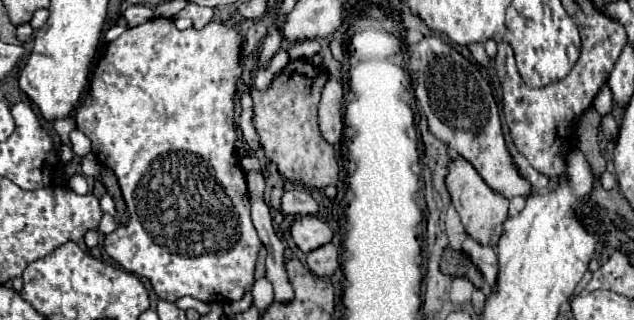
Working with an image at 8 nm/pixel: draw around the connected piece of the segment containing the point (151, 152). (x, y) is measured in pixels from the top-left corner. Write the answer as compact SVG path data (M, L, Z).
M151 19L143 25L129 27L121 37L115 41L107 43L107 49L103 57L97 61L97 67L93 71L91 87L85 97L85 101L79 105L75 111L75 121L77 129L81 129L93 143L93 153L95 157L113 169L119 187L123 191L123 199L127 203L129 211L129 223L125 227L117 227L111 235L105 237L103 251L107 257L117 261L123 269L137 273L139 277L145 277L151 285L153 291L165 299L165 301L177 301L179 297L191 295L203 303L227 303L227 301L239 301L247 291L253 289L253 271L255 271L255 261L261 249L261 241L257 237L257 231L251 223L249 217L249 195L247 195L247 181L245 173L235 157L235 141L237 141L237 127L233 121L235 115L235 93L237 93L237 83L243 73L243 61L241 61L241 47L243 47L243 35L227 27L223 23L207 23L203 29L185 29L179 31L171 19Z

